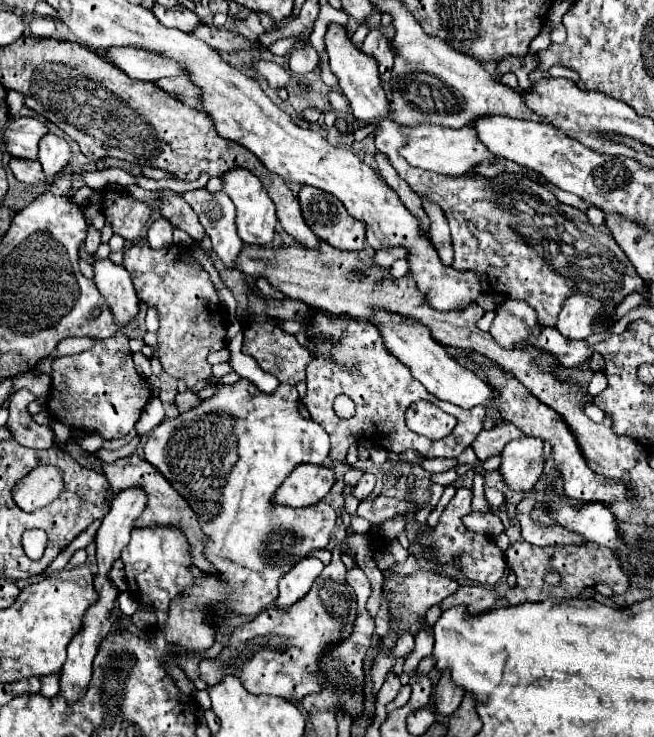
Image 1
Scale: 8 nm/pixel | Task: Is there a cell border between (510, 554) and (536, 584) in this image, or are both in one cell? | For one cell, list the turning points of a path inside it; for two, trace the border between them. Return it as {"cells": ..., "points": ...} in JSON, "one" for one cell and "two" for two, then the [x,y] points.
{"cells":"one","points":[[524,575]]}

